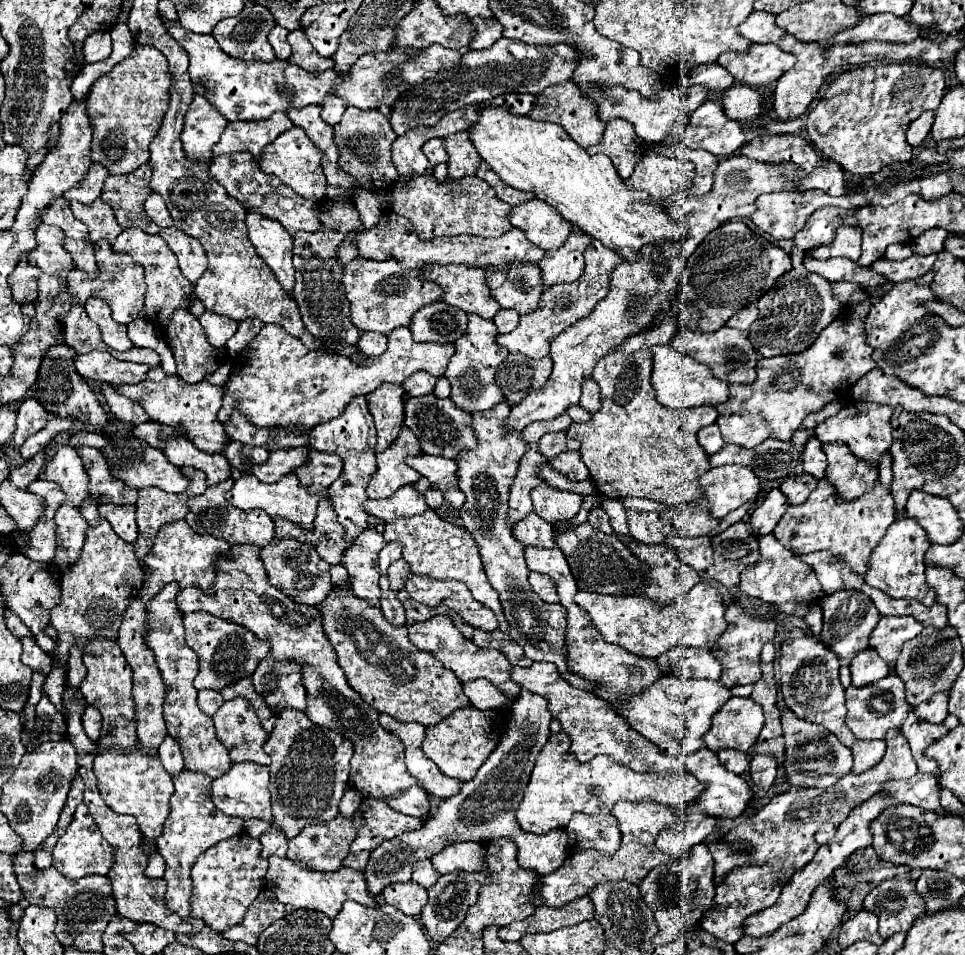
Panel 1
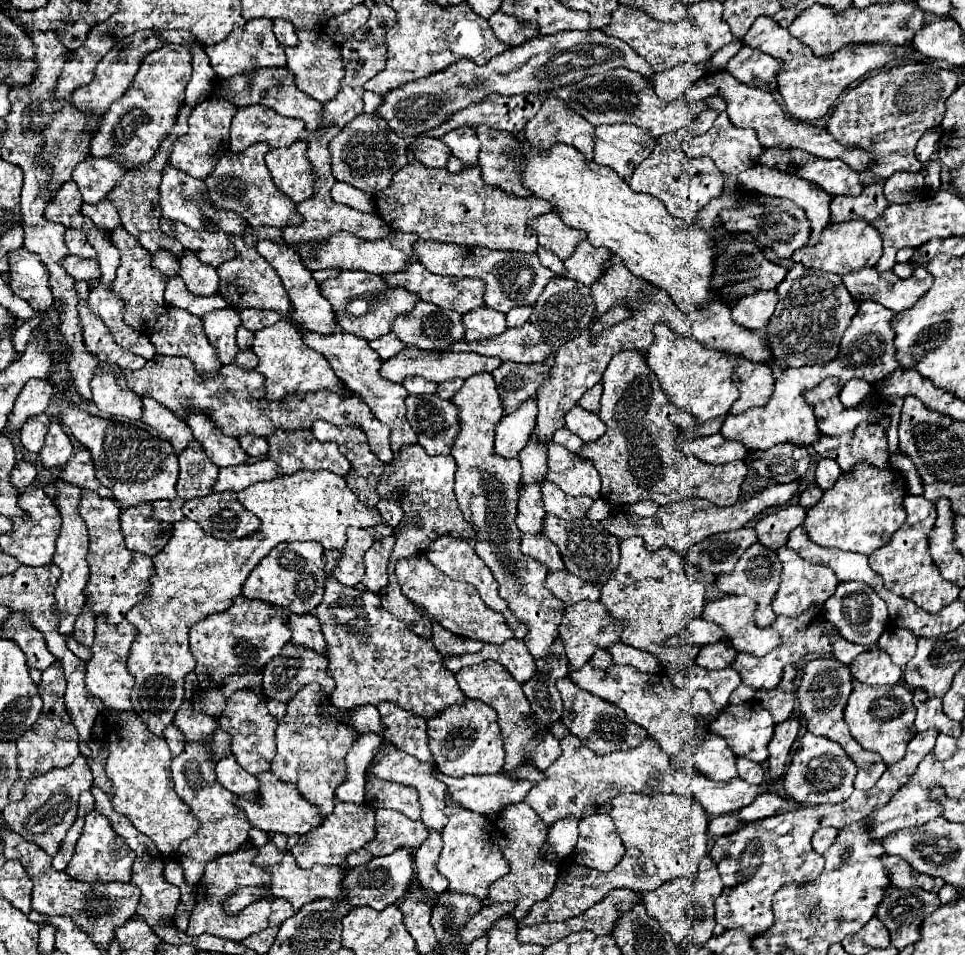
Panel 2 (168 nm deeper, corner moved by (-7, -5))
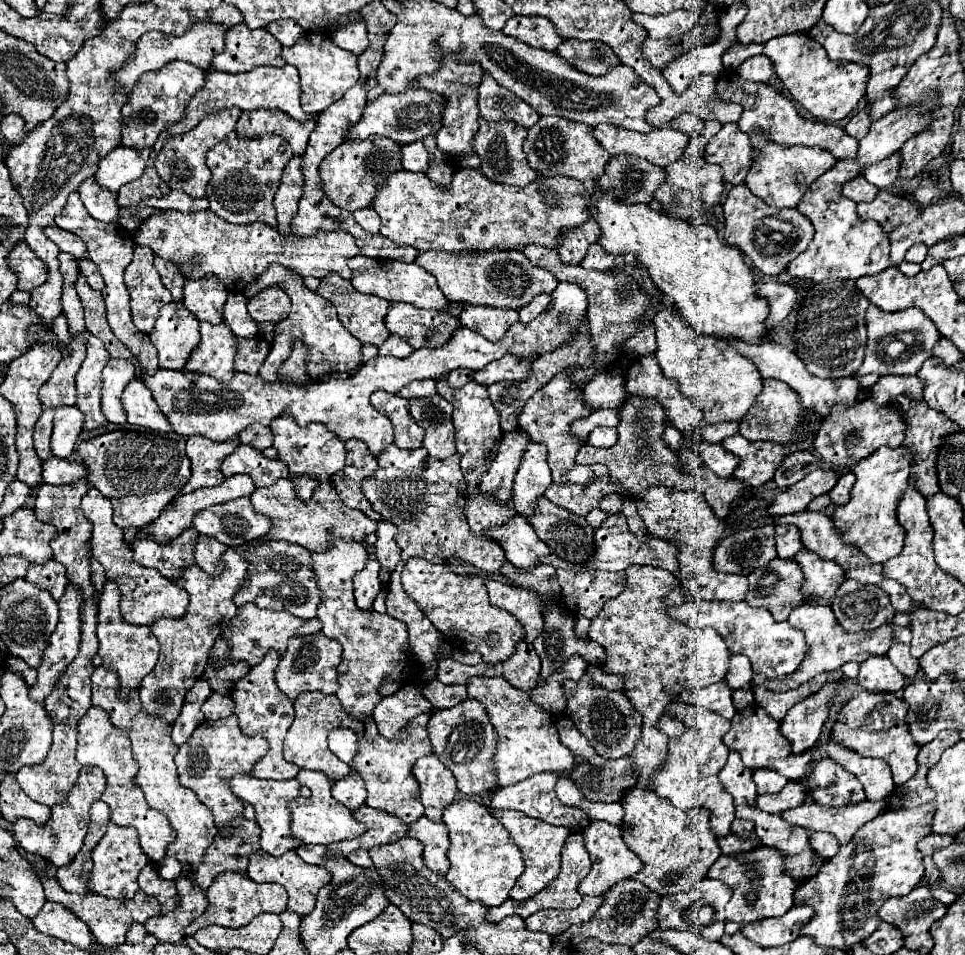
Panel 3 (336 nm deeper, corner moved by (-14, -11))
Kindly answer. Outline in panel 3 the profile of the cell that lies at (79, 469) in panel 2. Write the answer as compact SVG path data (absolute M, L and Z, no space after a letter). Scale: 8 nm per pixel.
M52 457L42 465L42 479L50 485L70 485L74 481L88 481L88 473L84 463Z

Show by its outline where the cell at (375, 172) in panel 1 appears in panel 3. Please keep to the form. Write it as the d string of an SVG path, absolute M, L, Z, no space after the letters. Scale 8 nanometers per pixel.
M370 137L354 143L342 143L338 145L320 165L320 177L322 185L338 207L346 211L356 211L362 207L368 207L374 201L374 195L378 191L378 185L388 179L394 171L402 169L400 161L400 149L402 145L394 143L392 139L382 139L382 137Z

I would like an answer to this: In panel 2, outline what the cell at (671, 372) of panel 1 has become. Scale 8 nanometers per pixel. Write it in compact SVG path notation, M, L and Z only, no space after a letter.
M657 323L653 327L653 333L655 341L649 347L647 365L657 375L663 391L671 397L671 403L689 411L699 423L719 415L727 415L733 401L739 397L739 391L731 379L737 361L729 353L705 347L695 337L683 337L679 333L673 333L663 323Z

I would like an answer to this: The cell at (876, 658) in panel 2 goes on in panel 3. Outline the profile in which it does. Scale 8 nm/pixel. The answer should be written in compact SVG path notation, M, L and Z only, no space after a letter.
M878 655L878 657L866 659L866 661L860 665L858 683L860 683L866 691L874 691L874 693L896 693L896 691L904 689L906 679L904 679L904 675L890 663L890 659L888 659L886 655Z

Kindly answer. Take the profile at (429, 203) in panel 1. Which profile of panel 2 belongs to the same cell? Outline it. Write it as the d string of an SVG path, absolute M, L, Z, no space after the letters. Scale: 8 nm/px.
M409 163L393 175L389 187L377 193L375 197L377 215L393 229L403 233L417 233L423 239L443 241L443 243L457 243L457 245L483 245L489 249L517 249L525 253L535 253L537 237L535 231L529 227L529 219L539 217L545 213L555 211L555 207L535 195L529 197L509 197L503 189L487 185L481 177L479 165L463 167L457 173L449 173L447 169L429 169L419 163Z

